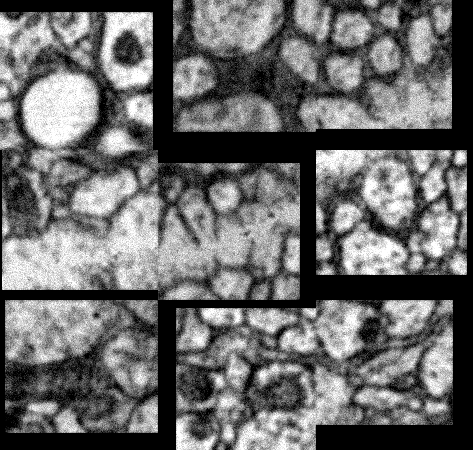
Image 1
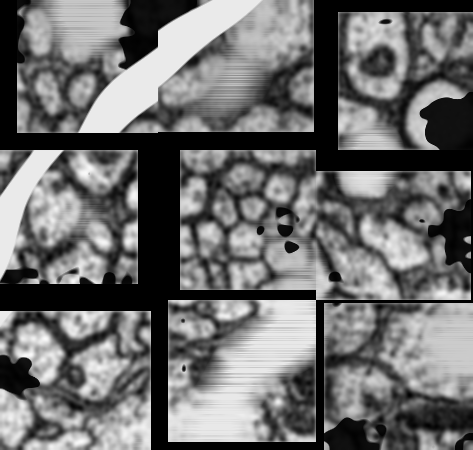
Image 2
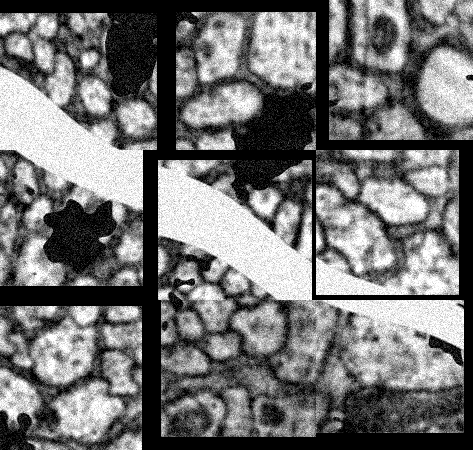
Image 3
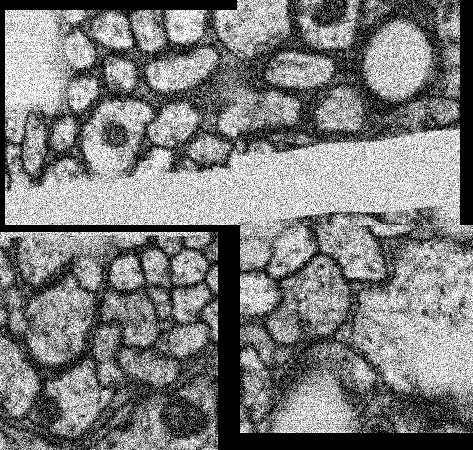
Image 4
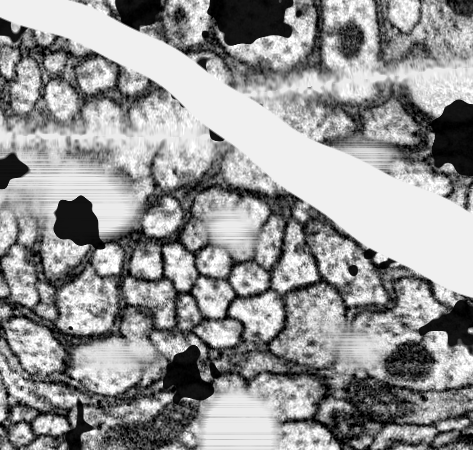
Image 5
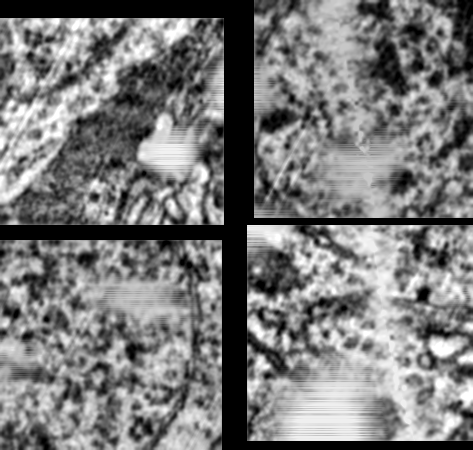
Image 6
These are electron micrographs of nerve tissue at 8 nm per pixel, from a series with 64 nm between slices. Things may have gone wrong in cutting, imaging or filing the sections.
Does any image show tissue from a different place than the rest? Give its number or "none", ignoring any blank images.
6

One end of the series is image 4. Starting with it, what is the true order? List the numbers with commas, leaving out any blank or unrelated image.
4, 2, 1, 3, 5

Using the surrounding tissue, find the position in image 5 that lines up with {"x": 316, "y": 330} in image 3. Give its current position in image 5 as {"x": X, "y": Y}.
{"x": 324, "y": 325}

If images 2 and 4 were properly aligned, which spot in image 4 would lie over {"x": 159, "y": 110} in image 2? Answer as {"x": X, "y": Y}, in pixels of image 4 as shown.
{"x": 149, "y": 94}

